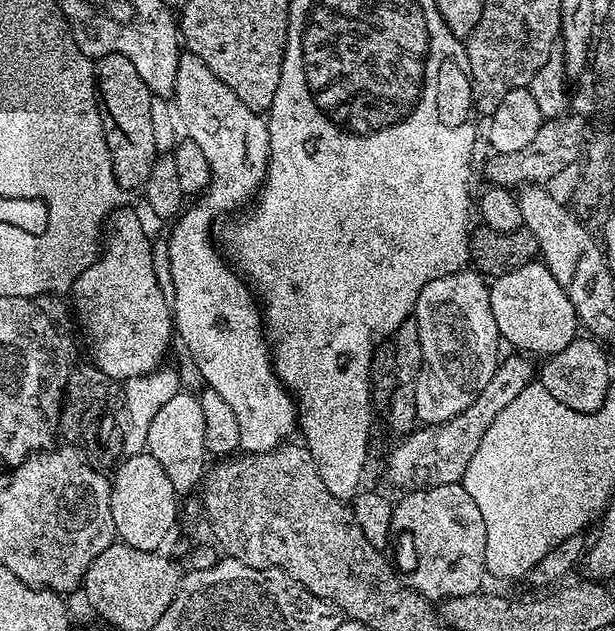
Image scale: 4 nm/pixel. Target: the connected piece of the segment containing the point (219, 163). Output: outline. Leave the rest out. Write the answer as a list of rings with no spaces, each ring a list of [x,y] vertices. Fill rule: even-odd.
[[[185,51],[178,62],[172,96],[179,119],[180,116],[184,119],[187,139],[198,142],[212,171],[212,180],[202,196],[204,204],[197,208],[189,207],[171,225],[172,233],[168,236],[168,272],[172,275],[170,307],[174,313],[174,330],[178,340],[184,343],[185,350],[192,355],[201,378],[205,380],[203,383],[213,388],[230,405],[230,410],[234,410],[234,418],[238,418],[240,448],[245,453],[275,452],[291,437],[288,435],[292,431],[297,431],[298,408],[291,391],[280,383],[272,370],[270,345],[253,289],[228,263],[221,249],[212,245],[212,212],[232,212],[242,207],[248,199],[251,201],[259,193],[263,185],[268,170],[268,126],[261,113],[250,110],[250,106],[242,103],[238,94],[230,90],[230,86],[226,86],[208,70],[202,58],[190,51]]]

